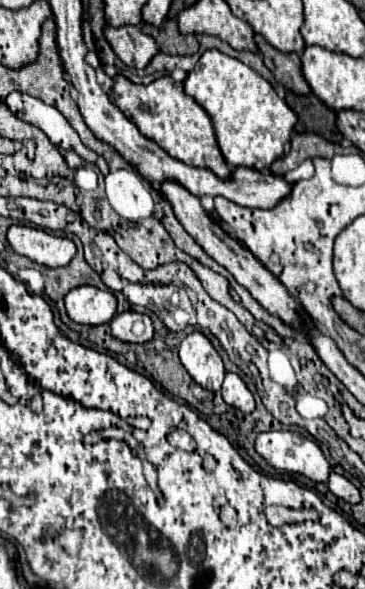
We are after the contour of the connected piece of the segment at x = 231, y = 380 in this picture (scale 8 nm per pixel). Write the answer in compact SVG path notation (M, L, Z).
M235 373L225 375L221 395L223 395L227 405L239 409L241 413L253 413L255 411L255 399L253 399L251 391L243 383L243 379L239 375L235 375Z

